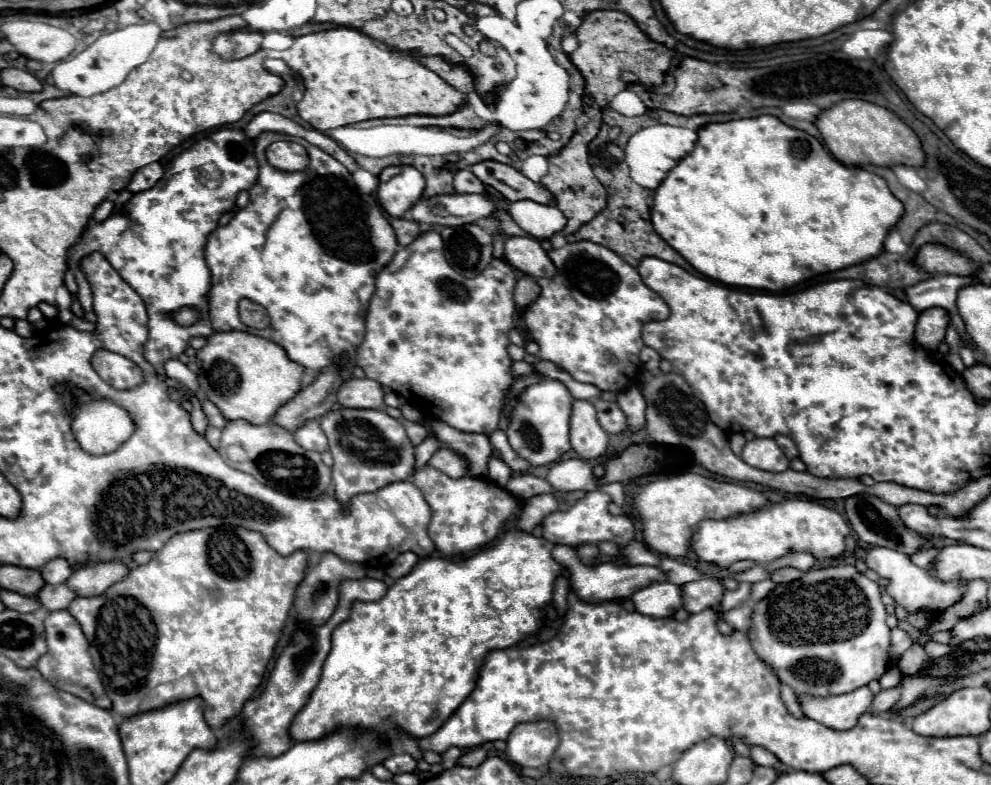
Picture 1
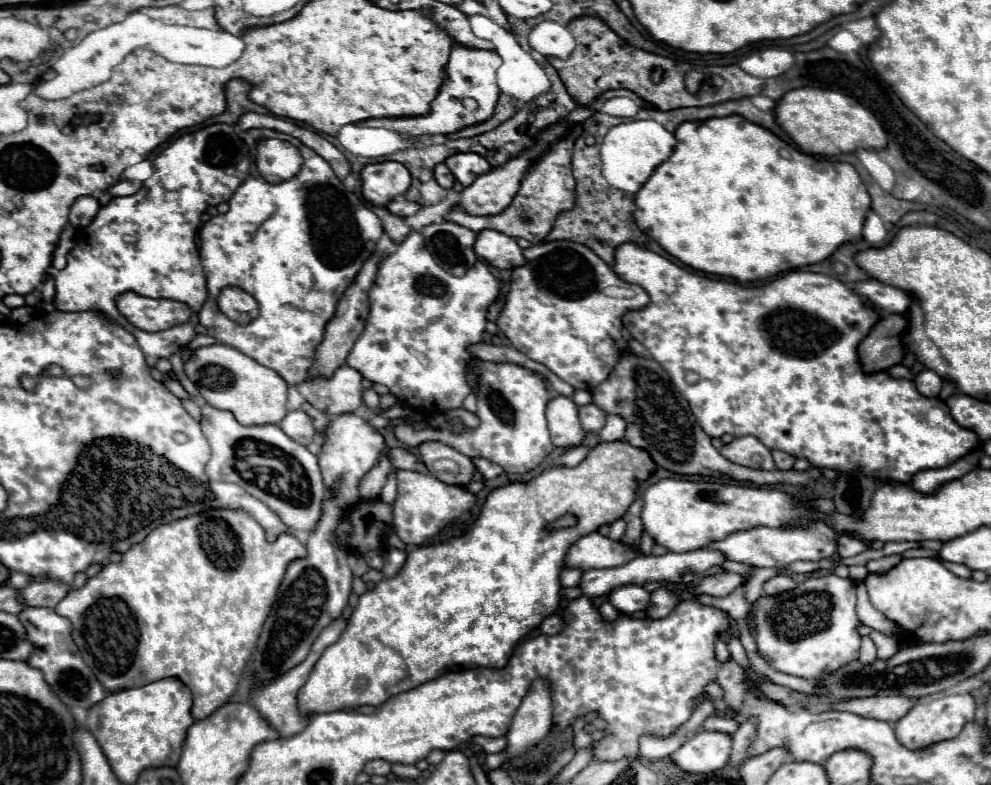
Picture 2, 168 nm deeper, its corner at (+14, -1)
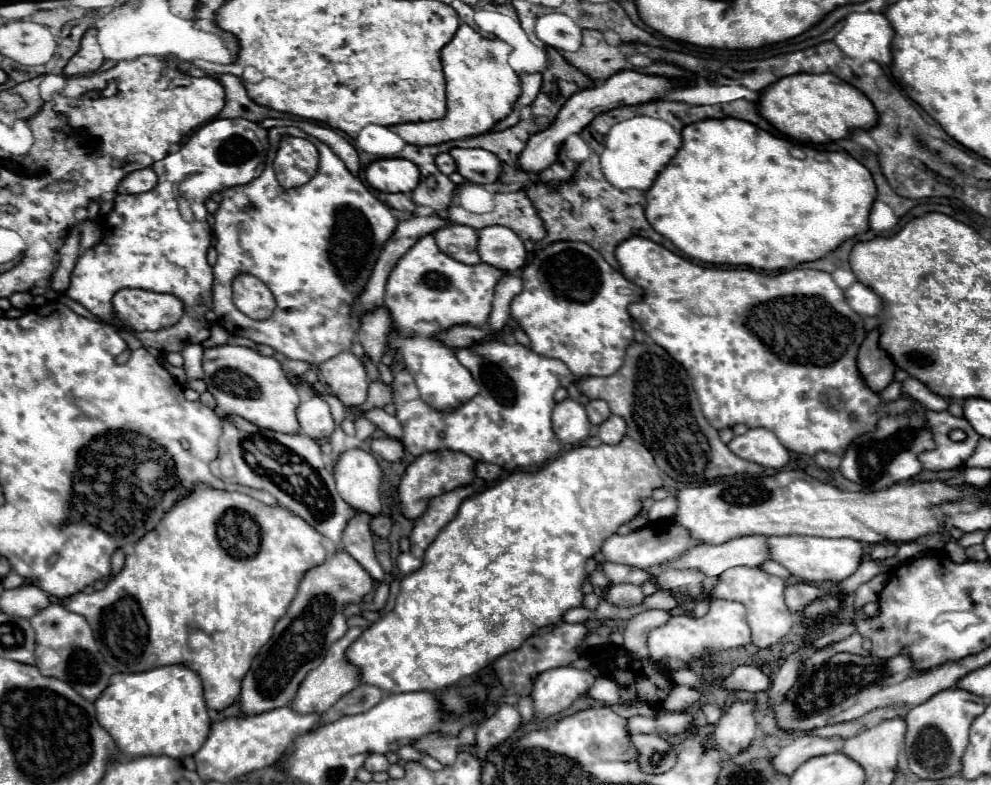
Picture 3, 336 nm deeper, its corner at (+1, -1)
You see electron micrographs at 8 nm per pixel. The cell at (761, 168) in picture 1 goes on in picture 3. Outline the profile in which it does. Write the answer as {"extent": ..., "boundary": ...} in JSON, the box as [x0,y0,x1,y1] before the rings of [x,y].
{"extent":[645,118,877,272],"boundary":[[[739,118],[695,122],[695,124],[685,126],[681,136],[683,136],[681,150],[671,158],[671,162],[665,166],[665,170],[657,176],[657,180],[645,194],[647,196],[645,216],[647,216],[649,224],[661,236],[671,240],[689,258],[695,258],[697,262],[703,262],[703,264],[731,264],[731,266],[747,266],[753,270],[767,270],[767,272],[789,270],[803,262],[819,260],[819,258],[827,256],[829,252],[833,252],[835,248],[839,248],[845,240],[865,234],[869,230],[869,212],[871,212],[871,206],[877,196],[875,182],[873,182],[871,172],[861,162],[857,162],[853,156],[849,156],[847,152],[819,150],[813,145],[798,144],[783,137],[777,138],[777,136],[769,134],[767,130],[761,130],[755,124],[739,120]]]}

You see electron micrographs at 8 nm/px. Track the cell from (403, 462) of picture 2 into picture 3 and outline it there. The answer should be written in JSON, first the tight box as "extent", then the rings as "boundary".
{"extent":[371,438,405,462],"boundary":[[[373,438],[371,448],[379,458],[383,458],[387,462],[403,462],[405,460],[403,444],[395,438]]]}

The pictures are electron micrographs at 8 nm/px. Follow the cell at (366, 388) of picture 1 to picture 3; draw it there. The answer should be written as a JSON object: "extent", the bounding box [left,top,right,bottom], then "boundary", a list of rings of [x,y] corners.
{"extent":[319,352,369,406],"boundary":[[[341,352],[335,358],[323,362],[319,366],[319,382],[327,384],[331,394],[337,396],[345,406],[361,406],[367,400],[367,390],[369,390],[367,370],[365,370],[363,362],[357,356],[353,356],[351,352]]]}

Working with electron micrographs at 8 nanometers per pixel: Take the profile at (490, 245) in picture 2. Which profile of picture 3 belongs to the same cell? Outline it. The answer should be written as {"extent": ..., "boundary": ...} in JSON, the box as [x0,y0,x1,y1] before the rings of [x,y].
{"extent":[479,226,527,272],"boundary":[[[487,226],[479,232],[479,256],[483,262],[501,268],[505,272],[513,272],[525,266],[527,250],[523,240],[505,226]]]}

